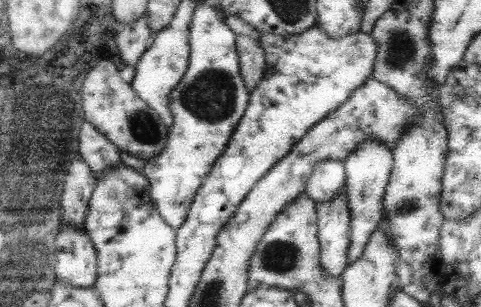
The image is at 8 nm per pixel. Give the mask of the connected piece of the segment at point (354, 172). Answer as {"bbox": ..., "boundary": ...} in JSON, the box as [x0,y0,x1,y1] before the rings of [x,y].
{"bbox":[342,138,393,264],"boundary":[[[367,138],[342,162],[346,171],[347,200],[351,212],[351,235],[349,235],[351,243],[347,251],[347,264],[351,264],[353,260],[359,258],[383,217],[383,195],[393,167],[392,149],[377,138]]]}

